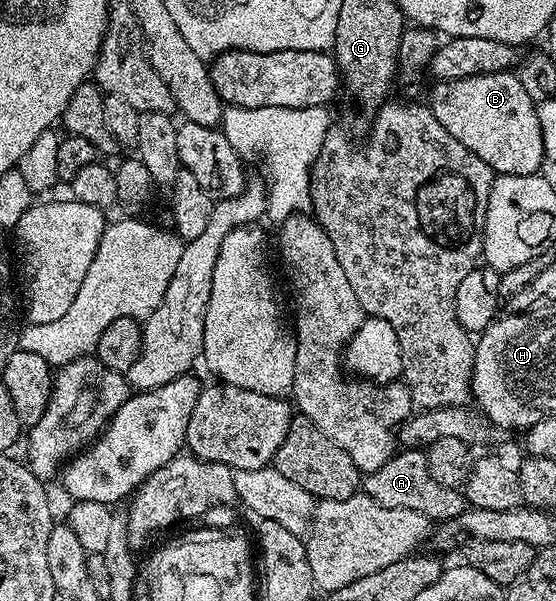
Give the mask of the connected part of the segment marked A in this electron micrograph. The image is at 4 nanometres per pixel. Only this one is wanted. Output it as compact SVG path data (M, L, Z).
M403 450L391 456L385 466L362 477L361 488L366 496L373 498L373 502L381 502L381 506L417 510L417 514L426 516L431 522L455 520L469 507L468 500L460 489L441 486L441 482L437 482L437 478L429 474L427 457L419 450Z

